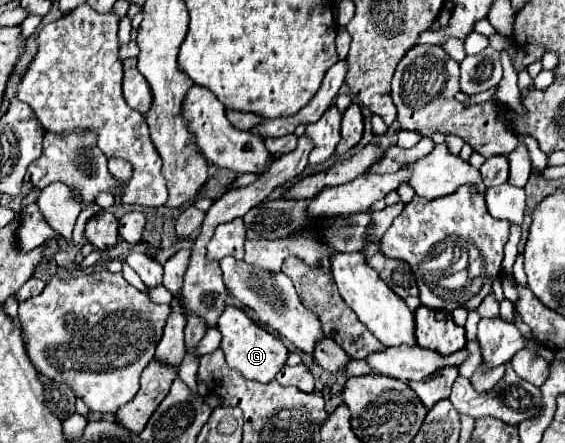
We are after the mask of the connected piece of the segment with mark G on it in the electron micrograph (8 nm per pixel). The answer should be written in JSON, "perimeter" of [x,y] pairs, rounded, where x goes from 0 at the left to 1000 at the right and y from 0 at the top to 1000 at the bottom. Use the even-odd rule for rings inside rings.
{"perimeter":[[[398,691],[395,709],[384,722],[384,745],[391,749],[395,767],[391,767],[391,790],[402,808],[402,822],[416,835],[423,835],[434,853],[441,858],[455,858],[455,862],[476,862],[490,849],[494,831],[501,831],[504,813],[508,813],[508,786],[501,781],[501,772],[494,763],[487,763],[483,754],[469,749],[465,740],[458,740],[451,727],[444,727],[444,718],[416,695],[416,691]]]}

